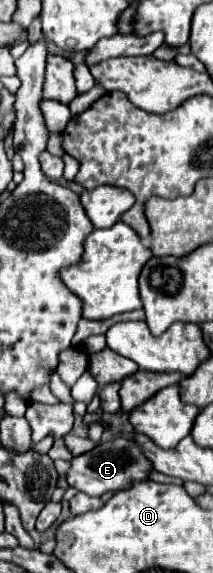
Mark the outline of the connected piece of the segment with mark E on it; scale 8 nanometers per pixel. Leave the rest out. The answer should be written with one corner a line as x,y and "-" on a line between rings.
121,437
121,439
101,443
99,447
95,447
89,453
73,457
65,479
67,479
69,487
75,487
77,491
83,491
83,493
93,495
93,497
101,497
105,491
115,493
119,489
127,489
133,481
145,481
151,469
153,467
145,459
145,455
141,453
139,445
133,439
123,439

